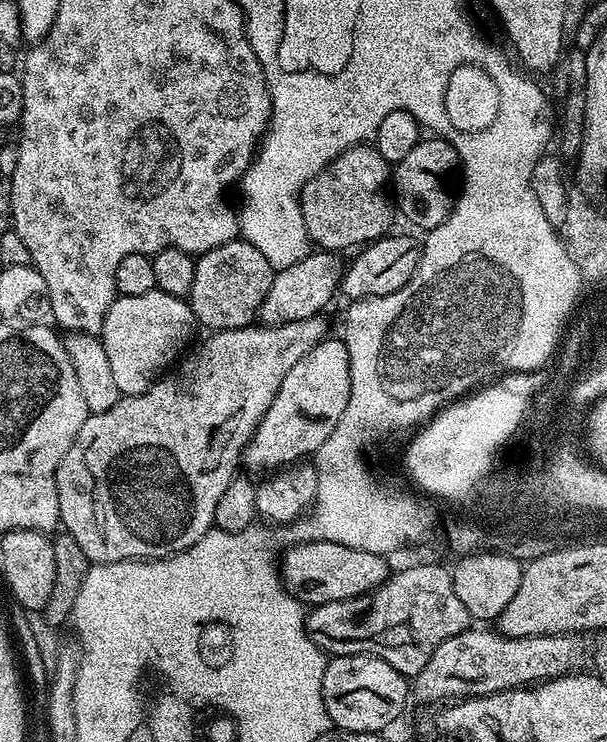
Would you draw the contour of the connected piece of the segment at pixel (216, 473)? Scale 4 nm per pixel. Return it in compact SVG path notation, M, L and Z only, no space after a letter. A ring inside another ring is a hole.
M319 315L302 318L298 322L285 324L260 322L247 328L212 332L200 345L197 343L171 371L154 381L142 394L121 396L110 410L91 413L86 418L86 422L82 422L82 430L78 430L78 438L74 438L74 446L66 450L66 458L62 458L56 471L56 489L63 531L69 532L74 542L82 546L82 554L86 554L88 561L92 564L109 564L119 560L162 560L166 556L173 556L175 552L184 552L190 546L194 546L194 542L202 539L207 532L212 531L218 498L226 494L226 486L230 486L230 482L236 479L244 450L248 447L266 410L270 410L270 402L274 402L274 394L278 394L278 386L282 386L282 378L286 378L286 374L294 370L294 365L301 358L306 358L310 350L314 350L319 340L329 335L328 324L324 319L323 315Z

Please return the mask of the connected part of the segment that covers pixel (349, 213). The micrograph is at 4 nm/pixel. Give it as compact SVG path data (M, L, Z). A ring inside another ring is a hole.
M357 144L346 149L300 191L300 209L309 241L320 250L355 249L389 235L394 208L389 193L384 193L387 184L389 187L390 165L375 146Z

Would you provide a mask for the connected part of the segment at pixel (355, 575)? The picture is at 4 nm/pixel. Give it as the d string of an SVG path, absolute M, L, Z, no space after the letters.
M306 540L291 546L293 548L289 552L287 549L279 561L280 578L286 591L305 606L358 598L382 586L390 575L390 567L384 561L387 559L379 552L367 552L365 548L351 548L329 540Z

